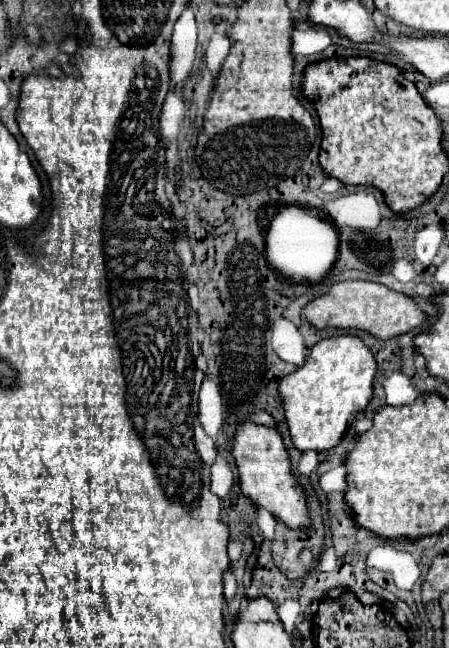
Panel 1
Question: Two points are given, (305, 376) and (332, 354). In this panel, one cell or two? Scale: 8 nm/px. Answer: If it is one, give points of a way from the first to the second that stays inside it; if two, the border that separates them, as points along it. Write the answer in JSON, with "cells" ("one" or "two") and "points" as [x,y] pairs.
{"cells":"one","points":[[325,371]]}

